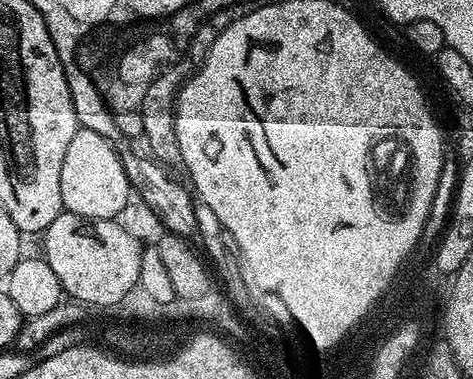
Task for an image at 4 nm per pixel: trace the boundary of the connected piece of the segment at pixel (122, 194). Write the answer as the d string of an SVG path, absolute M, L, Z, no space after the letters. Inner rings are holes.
M78 127L63 158L61 207L64 211L73 212L84 220L111 220L120 217L120 212L129 204L129 196L131 200L131 184L129 188L130 173L127 168L125 173L117 155L118 149L110 137Z

